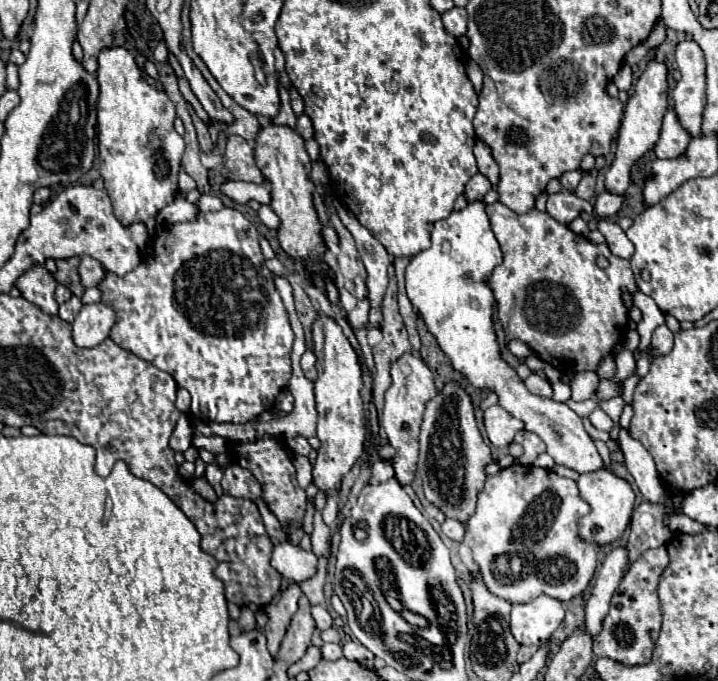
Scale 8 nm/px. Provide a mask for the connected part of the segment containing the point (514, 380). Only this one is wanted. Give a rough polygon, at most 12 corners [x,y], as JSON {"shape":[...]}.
{"shape":[[484,202],[438,220],[406,294],[452,368],[578,474],[604,462],[582,418],[502,358]]}

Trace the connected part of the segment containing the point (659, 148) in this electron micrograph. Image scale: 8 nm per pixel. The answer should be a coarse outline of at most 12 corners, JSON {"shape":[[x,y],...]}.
{"shape":[[668,108],[654,148],[662,160],[680,158],[690,144],[688,132]]}

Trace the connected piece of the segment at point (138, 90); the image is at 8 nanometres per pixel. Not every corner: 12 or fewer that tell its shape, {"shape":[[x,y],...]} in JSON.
{"shape":[[102,48],[98,156],[122,224],[178,192],[176,106]]}

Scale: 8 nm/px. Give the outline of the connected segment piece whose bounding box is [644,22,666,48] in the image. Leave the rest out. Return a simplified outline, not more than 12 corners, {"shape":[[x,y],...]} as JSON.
{"shape":[[662,22],[650,32],[646,44],[648,48],[654,48],[664,40],[666,28]]}

